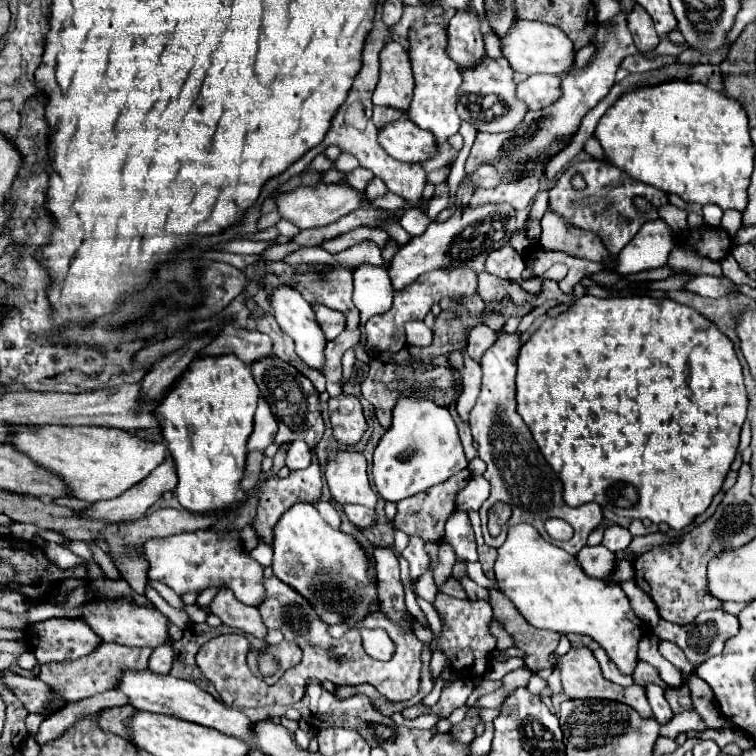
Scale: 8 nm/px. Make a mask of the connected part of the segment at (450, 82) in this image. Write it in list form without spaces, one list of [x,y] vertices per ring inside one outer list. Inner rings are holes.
[[[415,22],[409,28],[409,58],[413,64],[413,76],[415,76],[415,90],[413,90],[413,100],[409,104],[407,116],[413,120],[419,128],[433,132],[437,146],[441,146],[449,136],[457,134],[459,130],[459,116],[455,112],[457,104],[457,86],[461,84],[461,74],[459,66],[447,56],[447,38],[445,38],[445,28],[441,24],[423,24]]]

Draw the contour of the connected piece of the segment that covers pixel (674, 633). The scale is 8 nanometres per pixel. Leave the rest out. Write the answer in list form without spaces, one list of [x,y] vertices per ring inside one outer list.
[[[711,610],[711,612],[701,612],[691,624],[673,624],[673,622],[667,622],[667,620],[659,620],[657,628],[655,628],[655,634],[659,638],[665,638],[673,644],[677,644],[683,652],[685,652],[685,658],[697,668],[697,664],[703,664],[709,656],[717,656],[721,650],[723,650],[723,644],[727,638],[735,636],[739,632],[739,622],[737,622],[737,616],[733,614],[727,614],[725,610]]]

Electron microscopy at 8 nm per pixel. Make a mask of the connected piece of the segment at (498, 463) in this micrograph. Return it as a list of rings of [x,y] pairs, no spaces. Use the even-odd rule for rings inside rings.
[[[505,330],[497,332],[497,340],[481,356],[483,384],[481,384],[477,404],[469,414],[473,438],[479,442],[479,458],[487,464],[487,470],[485,470],[483,476],[491,484],[491,496],[485,500],[485,504],[479,510],[485,544],[499,548],[505,542],[505,530],[507,528],[503,528],[501,534],[495,536],[495,538],[487,532],[487,510],[495,502],[501,500],[501,502],[507,502],[513,508],[513,516],[507,522],[507,526],[515,526],[519,522],[529,522],[541,534],[545,534],[543,522],[547,518],[555,516],[555,518],[563,518],[565,522],[569,522],[575,530],[573,538],[567,540],[567,542],[551,538],[551,542],[575,556],[587,544],[589,532],[595,530],[601,524],[601,520],[603,520],[601,506],[597,502],[595,504],[589,502],[589,504],[581,504],[577,508],[571,508],[563,502],[561,480],[551,470],[551,466],[543,460],[529,428],[525,426],[525,422],[521,420],[521,416],[515,410],[515,372],[517,372],[519,350],[521,350],[521,336],[517,332],[511,332],[511,334],[505,332]]]

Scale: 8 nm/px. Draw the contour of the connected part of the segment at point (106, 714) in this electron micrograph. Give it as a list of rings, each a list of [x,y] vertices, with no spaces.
[[[115,706],[115,708],[105,708],[97,714],[97,726],[103,726],[105,732],[121,734],[125,736],[125,718],[131,716],[135,710],[131,706]]]

